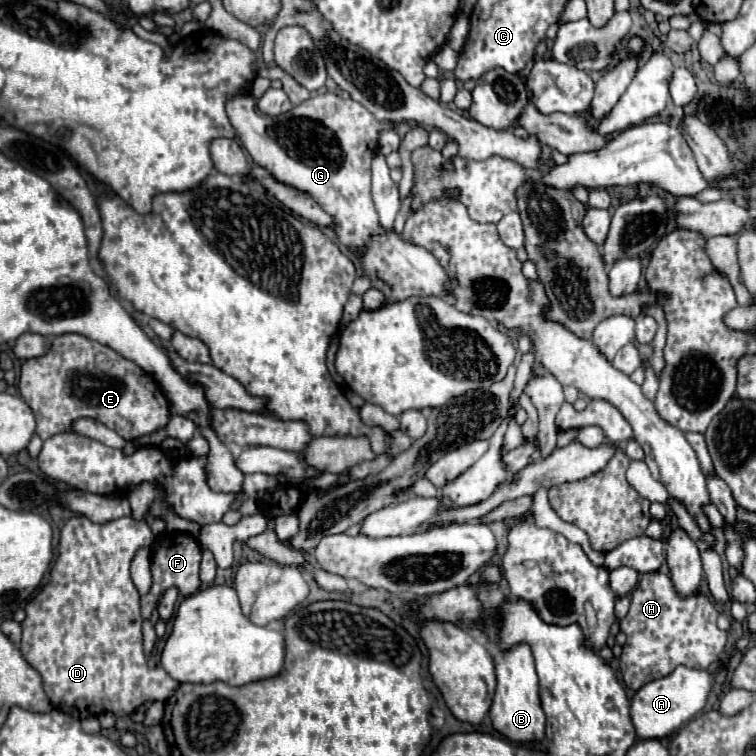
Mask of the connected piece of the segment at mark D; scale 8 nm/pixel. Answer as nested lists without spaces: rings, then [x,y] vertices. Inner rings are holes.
[[[77,515],[77,517],[71,517],[65,527],[61,529],[61,537],[59,537],[59,557],[51,569],[51,579],[49,583],[43,587],[43,591],[25,607],[25,621],[21,623],[23,627],[23,639],[21,639],[21,645],[19,645],[19,651],[23,655],[23,659],[35,669],[39,671],[41,679],[43,679],[43,689],[49,697],[49,701],[53,703],[55,709],[67,713],[67,715],[73,715],[75,719],[85,719],[89,715],[101,715],[105,711],[111,711],[117,715],[117,729],[121,731],[129,731],[133,721],[129,719],[129,713],[135,711],[141,703],[145,701],[165,701],[169,699],[169,695],[173,695],[173,691],[177,691],[179,687],[179,681],[175,681],[163,667],[153,667],[149,669],[147,667],[147,659],[145,659],[145,653],[143,653],[143,645],[141,645],[141,615],[139,615],[139,593],[135,589],[135,585],[131,587],[131,577],[129,577],[129,563],[135,555],[135,551],[139,547],[149,547],[153,543],[155,535],[153,531],[149,529],[147,521],[135,521],[133,517],[121,517],[121,519],[115,519],[115,521],[109,521],[109,523],[93,523],[89,521],[87,517],[83,515]]]

